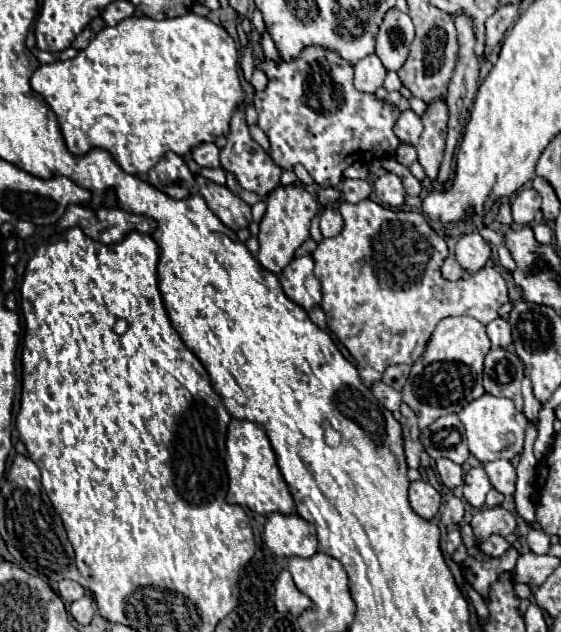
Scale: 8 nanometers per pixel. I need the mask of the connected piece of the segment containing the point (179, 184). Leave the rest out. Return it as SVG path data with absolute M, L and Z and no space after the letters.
M166 152L162 160L148 170L146 180L176 200L182 200L190 194L198 194L192 172L184 164L184 160L174 152Z

